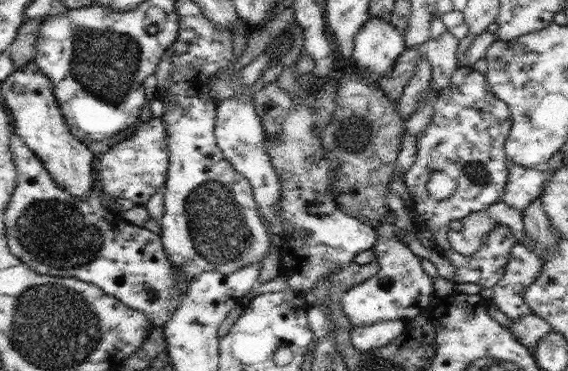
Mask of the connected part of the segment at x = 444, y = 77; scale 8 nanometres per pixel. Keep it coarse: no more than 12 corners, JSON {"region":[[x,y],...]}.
{"region":[[445,31],[429,39],[429,56],[433,92],[449,84],[459,67],[459,39]]}

